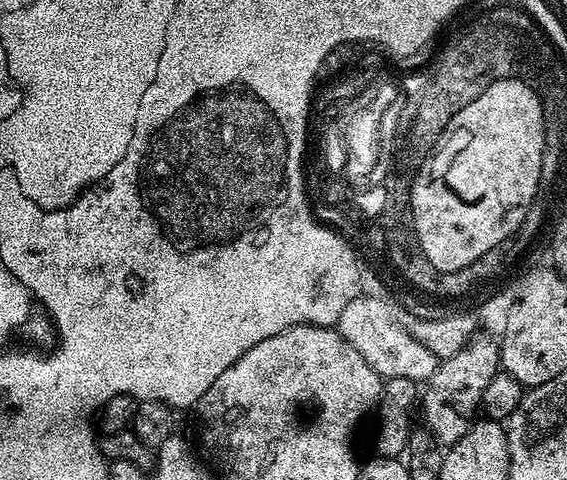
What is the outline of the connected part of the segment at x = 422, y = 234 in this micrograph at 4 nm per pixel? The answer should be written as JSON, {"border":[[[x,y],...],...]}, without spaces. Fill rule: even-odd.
{"border":[[[502,78],[493,84],[489,84],[489,88],[486,88],[485,92],[473,100],[469,100],[469,104],[465,108],[461,108],[449,120],[448,126],[444,128],[443,133],[439,135],[434,143],[431,153],[424,157],[423,165],[416,170],[415,177],[409,187],[411,196],[410,208],[412,212],[411,225],[414,229],[415,238],[423,250],[423,254],[428,258],[428,262],[433,268],[443,273],[457,272],[458,269],[473,264],[485,252],[499,248],[499,245],[507,237],[508,241],[518,231],[519,227],[527,221],[527,216],[530,214],[532,206],[536,205],[537,198],[535,198],[535,193],[540,193],[541,190],[539,182],[541,180],[541,168],[543,167],[543,155],[546,150],[547,128],[543,121],[543,105],[537,96],[537,92],[533,92],[533,88],[529,88],[527,83],[519,78]]]}

